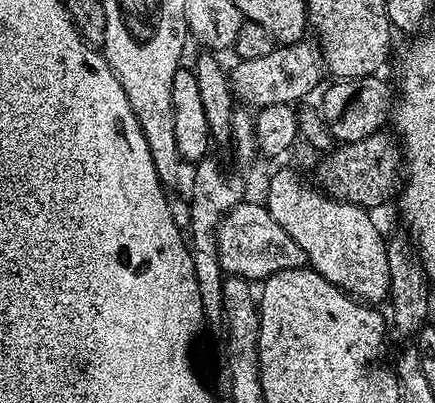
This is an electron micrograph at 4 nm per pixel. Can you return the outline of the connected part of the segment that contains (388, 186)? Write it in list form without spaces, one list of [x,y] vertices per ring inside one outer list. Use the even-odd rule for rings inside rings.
[[[377,133],[356,142],[342,143],[327,152],[319,163],[317,184],[334,199],[375,209],[397,196],[404,186],[404,152],[393,134]]]

